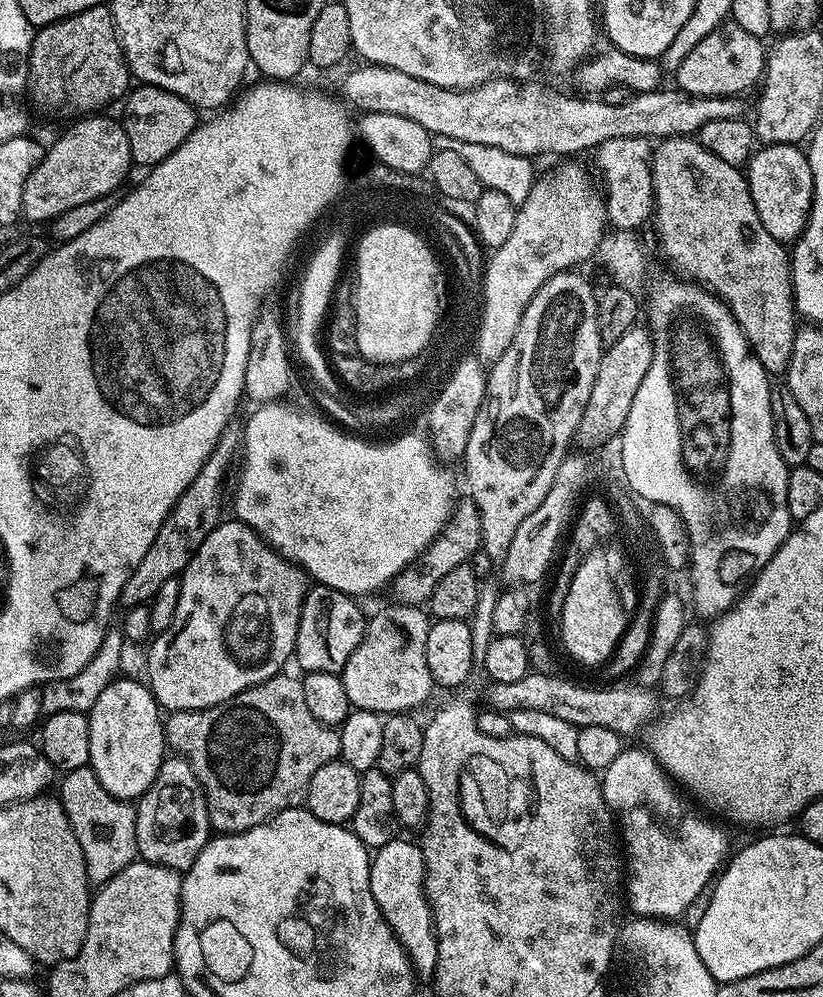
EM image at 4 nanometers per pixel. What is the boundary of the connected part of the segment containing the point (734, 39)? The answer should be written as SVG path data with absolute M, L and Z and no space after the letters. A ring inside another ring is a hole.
M729 18L710 31L710 34L682 60L682 64L674 73L675 87L681 92L688 93L689 96L740 96L747 88L755 89L761 83L766 67L766 44L764 48L764 43L761 37L742 30L742 26L738 26Z

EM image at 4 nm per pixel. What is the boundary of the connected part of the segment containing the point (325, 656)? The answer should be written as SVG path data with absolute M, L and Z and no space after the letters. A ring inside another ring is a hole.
M316 584L309 587L304 595L304 605L300 611L300 621L298 622L298 634L296 635L296 651L294 653L295 663L300 663L304 667L305 673L309 672L335 672L337 674L344 671L346 662L350 654L362 642L366 627L366 612L359 608L357 601L345 592L339 592L333 588L327 588L325 584Z

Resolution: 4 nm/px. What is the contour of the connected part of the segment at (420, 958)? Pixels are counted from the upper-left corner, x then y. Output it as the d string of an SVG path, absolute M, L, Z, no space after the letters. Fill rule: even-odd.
M404 839L391 840L386 846L375 849L370 860L370 894L374 894L382 918L408 955L417 981L431 981L438 966L438 941L432 908L424 893L424 850L419 843L411 844Z

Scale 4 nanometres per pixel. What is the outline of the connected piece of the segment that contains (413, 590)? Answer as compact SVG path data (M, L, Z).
M470 498L463 499L455 501L447 524L433 538L427 550L416 561L403 568L397 574L396 579L391 582L390 590L392 590L393 601L413 606L423 605L432 597L434 586L438 586L438 582L442 582L442 578L446 578L446 574L450 574L454 566L469 563L481 551L482 522L476 503Z

